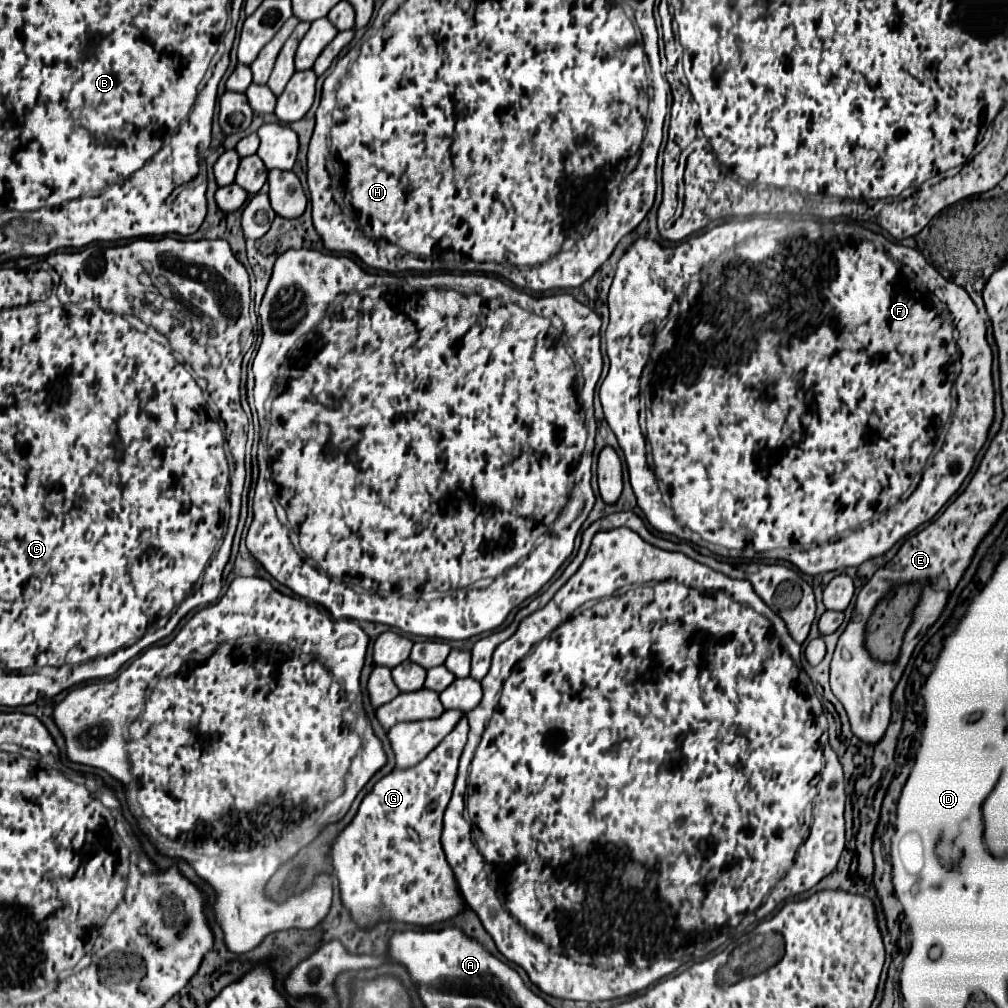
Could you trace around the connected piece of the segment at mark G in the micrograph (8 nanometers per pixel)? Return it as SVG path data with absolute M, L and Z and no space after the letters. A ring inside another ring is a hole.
M461 717L455 729L419 765L393 769L377 781L361 801L353 821L333 839L329 855L339 879L341 903L359 929L389 921L427 927L465 911L467 905L441 849L441 829L467 731L467 717Z

